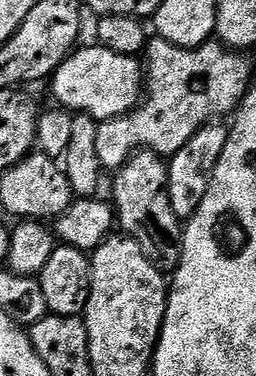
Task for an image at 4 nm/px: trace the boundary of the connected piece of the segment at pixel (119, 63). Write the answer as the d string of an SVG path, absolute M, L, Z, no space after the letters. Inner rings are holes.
M99 45L81 46L69 55L50 80L52 95L61 108L103 121L132 110L142 99L142 63L134 55L119 55Z

